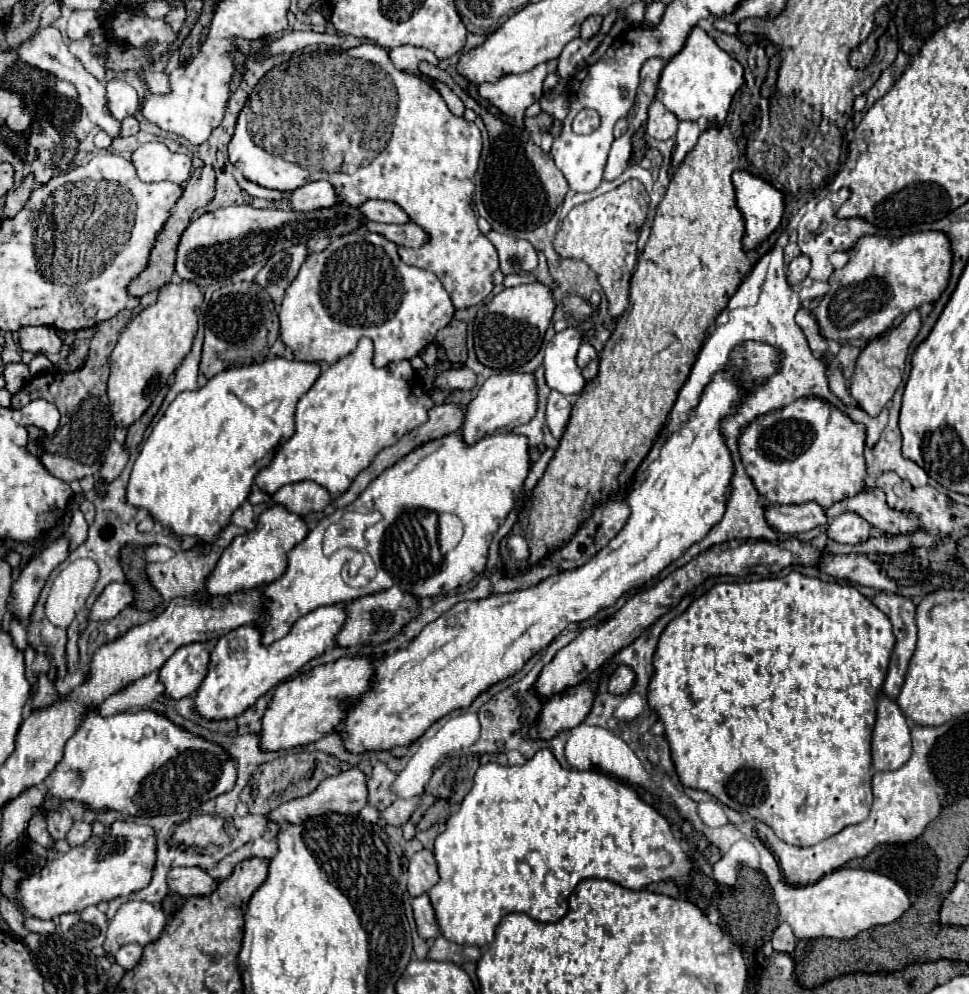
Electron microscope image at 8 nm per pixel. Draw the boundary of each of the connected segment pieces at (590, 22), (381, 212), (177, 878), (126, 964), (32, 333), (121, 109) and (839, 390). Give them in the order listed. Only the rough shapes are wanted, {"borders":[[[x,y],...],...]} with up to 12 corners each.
{"borders":[[[596,16],[586,18],[582,26],[584,40],[590,40],[592,36],[600,32],[602,16],[598,24]],[[368,200],[360,210],[372,222],[406,224],[398,204]],[[198,866],[172,868],[168,888],[184,898],[212,892],[212,876]],[[124,944],[114,958],[124,970],[132,970],[144,948]],[[28,326],[20,332],[24,350],[56,353],[62,346],[57,330]],[[110,80],[108,110],[116,120],[136,112],[138,92]],[[828,365],[830,391],[846,406],[855,406],[842,373]]]}

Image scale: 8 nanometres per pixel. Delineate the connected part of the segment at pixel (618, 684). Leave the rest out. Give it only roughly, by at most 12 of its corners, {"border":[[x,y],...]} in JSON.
{"border":[[618,666],[608,678],[608,692],[616,696],[632,690],[634,670]]}

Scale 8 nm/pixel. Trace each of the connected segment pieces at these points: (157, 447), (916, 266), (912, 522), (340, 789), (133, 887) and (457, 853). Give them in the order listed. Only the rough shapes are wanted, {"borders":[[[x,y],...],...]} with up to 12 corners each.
{"borders":[[[318,362],[180,392],[126,500],[212,544],[292,438]],[[940,230],[866,234],[830,276],[820,334],[864,348],[950,282]],[[882,488],[844,498],[830,518],[858,512],[884,536],[922,530],[918,514],[888,508]],[[350,768],[308,798],[284,802],[274,822],[312,814],[356,814],[368,806],[366,774]],[[116,820],[18,886],[40,920],[144,890],[156,830]],[[480,766],[436,838],[440,932],[558,922],[584,878],[692,868],[630,784]]]}

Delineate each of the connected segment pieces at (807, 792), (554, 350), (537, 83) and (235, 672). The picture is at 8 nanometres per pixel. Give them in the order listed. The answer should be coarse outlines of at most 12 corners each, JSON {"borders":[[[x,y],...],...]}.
{"borders":[[[716,584],[660,636],[680,782],[868,818],[896,644],[854,586]],[[558,332],[546,346],[544,370],[552,390],[578,394],[586,380],[576,366],[582,334]],[[558,59],[478,84],[478,92],[524,127]],[[320,606],[268,646],[230,630],[196,694],[208,720],[240,716],[334,646],[344,606]]]}

